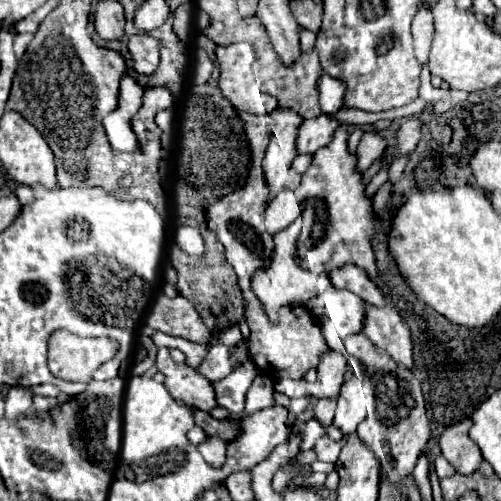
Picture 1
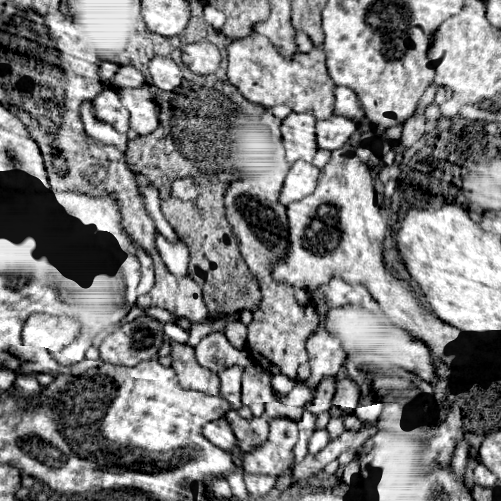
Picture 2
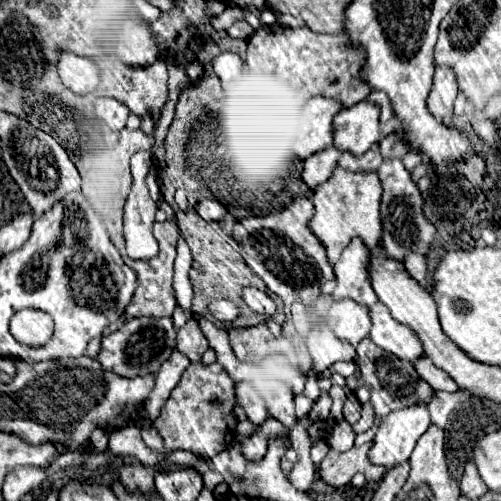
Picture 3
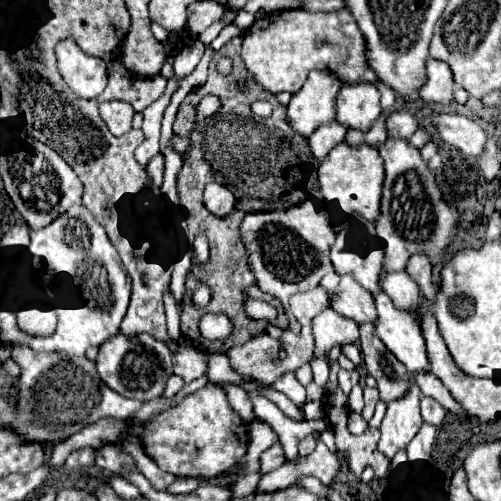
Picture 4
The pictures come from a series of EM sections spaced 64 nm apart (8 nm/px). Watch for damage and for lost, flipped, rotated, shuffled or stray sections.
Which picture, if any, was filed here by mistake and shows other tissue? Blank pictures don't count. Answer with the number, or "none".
none

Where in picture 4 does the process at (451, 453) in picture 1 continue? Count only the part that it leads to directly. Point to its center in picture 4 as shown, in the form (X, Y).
(486, 481)

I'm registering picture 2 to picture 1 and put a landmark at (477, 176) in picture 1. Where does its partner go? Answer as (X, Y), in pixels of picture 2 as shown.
(461, 189)

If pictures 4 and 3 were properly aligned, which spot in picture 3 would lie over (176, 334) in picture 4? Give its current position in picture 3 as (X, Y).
(182, 313)

